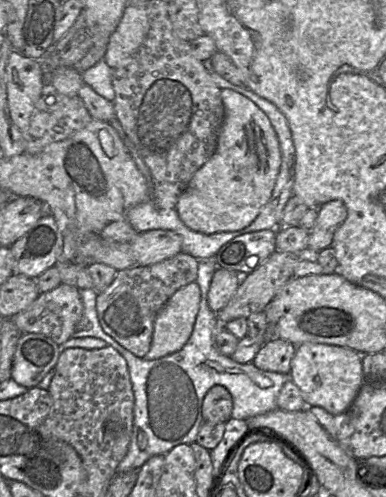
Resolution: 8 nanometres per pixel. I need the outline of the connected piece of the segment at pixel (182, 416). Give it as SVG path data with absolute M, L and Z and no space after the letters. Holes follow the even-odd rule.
M215 258L199 260L196 283L200 287L201 298L191 336L179 351L154 360L135 356L106 334L100 325L96 309L98 293L94 289L79 289L83 302L83 315L71 337L99 338L116 349L127 362L132 384L133 433L128 451L117 467L117 473L139 470L152 456L165 455L179 444L190 445L195 442L203 423L203 399L214 385L224 386L231 394L233 400L231 418L247 420L278 408L278 394L284 383L290 379L290 374L264 371L252 362L244 364L235 362L230 356L221 354L215 347L214 336L222 325L219 323L217 313L208 306L207 294L216 269ZM255 374L269 378L272 385L260 388L252 381L252 376Z

